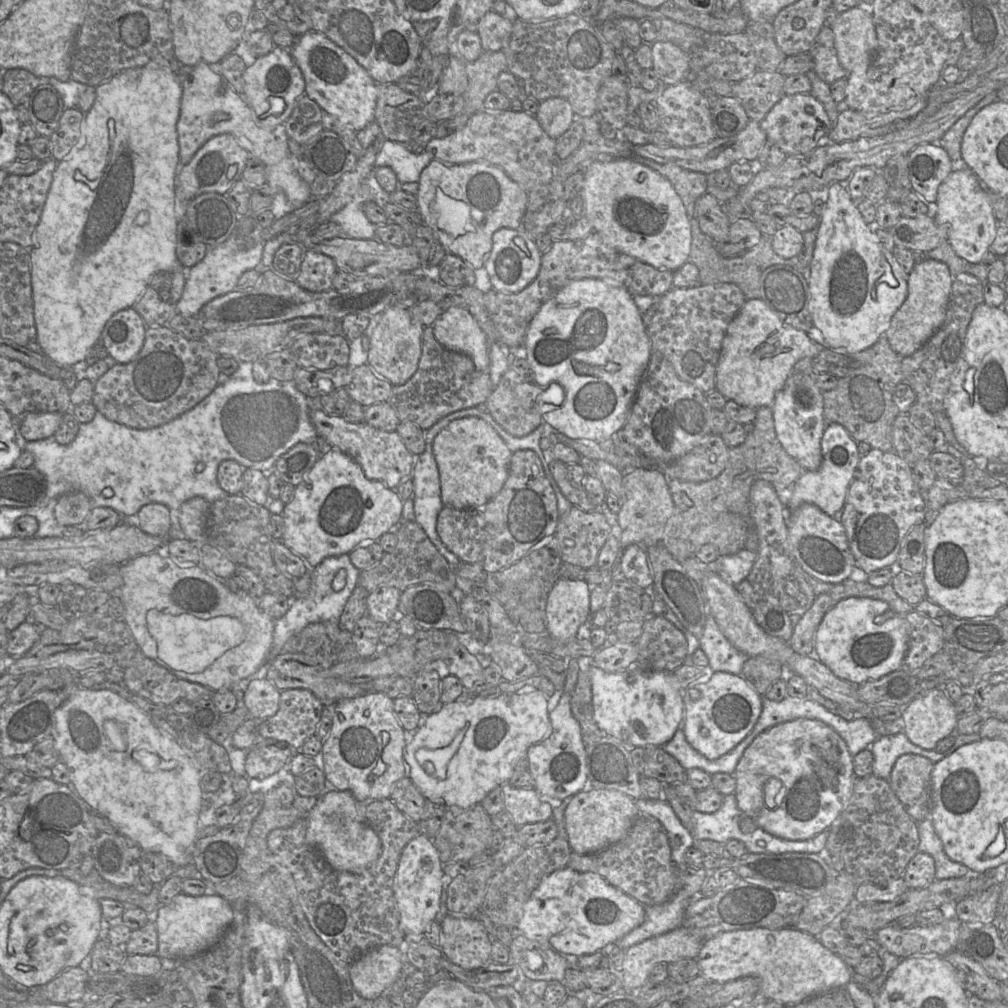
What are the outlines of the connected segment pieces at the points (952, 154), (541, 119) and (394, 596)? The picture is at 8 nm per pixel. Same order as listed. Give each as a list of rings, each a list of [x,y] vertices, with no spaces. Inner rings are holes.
[[[992,91],[987,94],[976,105],[974,105],[963,116],[961,116],[938,141],[938,143],[946,150],[953,163],[954,169],[961,169],[964,166],[961,155],[961,143],[964,133],[971,120],[982,108],[990,105],[996,100],[996,91]]]
[[[561,97],[540,102],[535,117],[542,129],[555,140],[563,135],[576,119],[570,103]]]
[[[379,587],[367,598],[367,615],[378,624],[395,619],[402,592],[395,587]]]

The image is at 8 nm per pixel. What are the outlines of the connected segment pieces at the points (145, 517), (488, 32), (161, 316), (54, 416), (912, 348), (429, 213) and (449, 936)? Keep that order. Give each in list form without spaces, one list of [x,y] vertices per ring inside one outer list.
[[[161,503],[145,505],[138,512],[135,524],[149,535],[168,539],[172,527],[172,511]]]
[[[490,10],[478,21],[478,34],[483,51],[502,51],[508,44],[513,28],[513,21]]]
[[[150,286],[146,287],[132,308],[139,313],[147,327],[164,326],[177,314],[176,305],[163,302],[158,291]]]
[[[58,412],[28,413],[22,418],[14,418],[19,421],[19,433],[27,441],[38,441],[54,436],[58,429],[62,414]]]
[[[926,259],[915,263],[908,275],[908,295],[891,318],[885,332],[891,349],[900,357],[919,350],[942,326],[952,290],[953,277],[949,267],[938,260]]]
[[[432,160],[421,172],[418,186],[416,199],[424,224],[432,230],[447,253],[460,257],[474,270],[484,267],[492,249],[493,234],[501,228],[519,229],[526,212],[528,192],[502,169],[486,162],[449,164]]]
[[[448,914],[440,926],[440,949],[452,963],[474,970],[491,961],[492,937],[474,917],[456,918]]]

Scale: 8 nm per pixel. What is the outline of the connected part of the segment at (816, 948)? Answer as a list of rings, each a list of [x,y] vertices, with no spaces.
[[[763,927],[722,932],[707,939],[696,958],[700,975],[708,982],[726,983],[742,977],[759,980],[760,993],[784,1006],[815,995],[844,988],[850,981],[849,966],[824,947],[817,937],[794,927],[771,930]]]

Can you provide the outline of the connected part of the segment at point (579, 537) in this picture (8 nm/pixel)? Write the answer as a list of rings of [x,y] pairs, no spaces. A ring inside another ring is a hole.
[[[573,505],[569,512],[559,517],[555,532],[562,561],[586,570],[596,566],[598,555],[610,534],[611,526],[598,509],[586,512]]]

